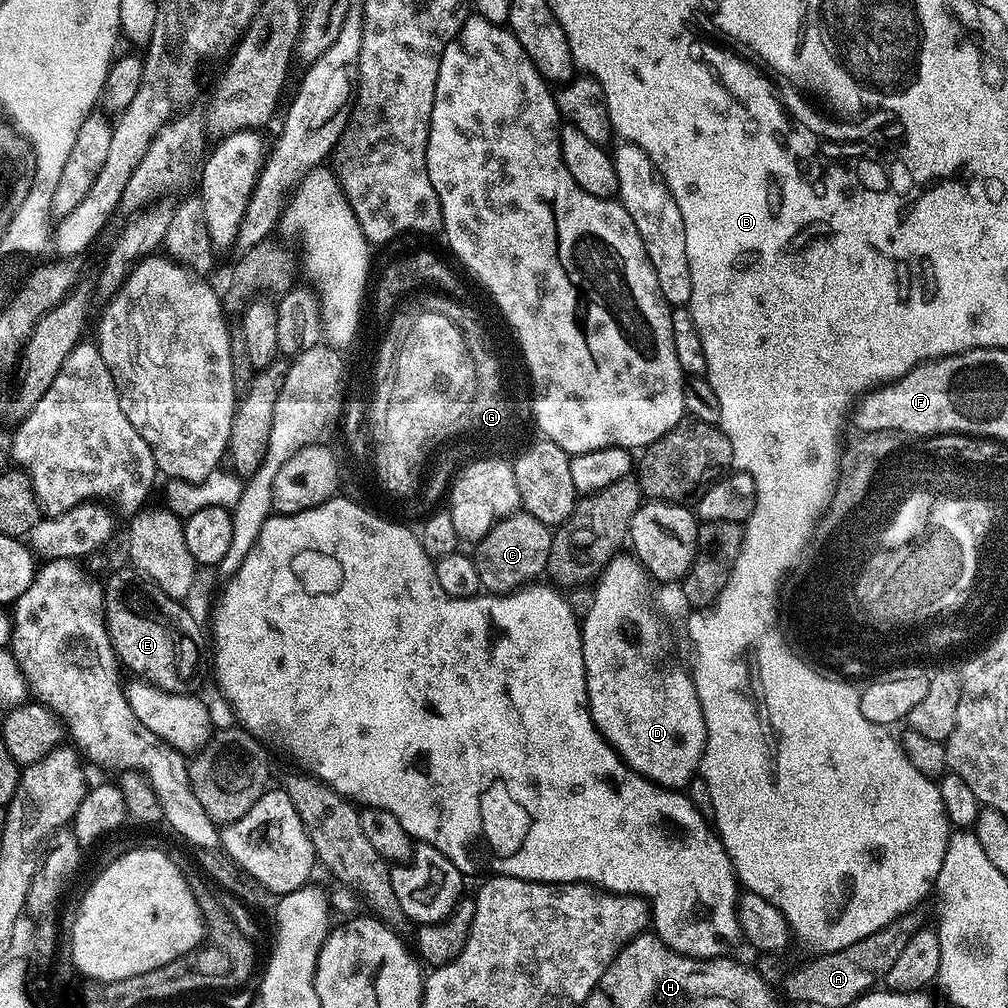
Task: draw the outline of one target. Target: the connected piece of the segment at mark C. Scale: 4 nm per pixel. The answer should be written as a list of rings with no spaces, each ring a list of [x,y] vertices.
[[[523,510],[499,520],[474,548],[481,589],[488,594],[507,596],[539,581],[548,567],[552,534],[553,529],[549,525],[538,522],[538,518]]]

